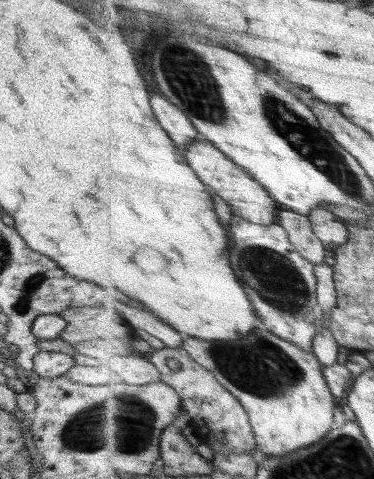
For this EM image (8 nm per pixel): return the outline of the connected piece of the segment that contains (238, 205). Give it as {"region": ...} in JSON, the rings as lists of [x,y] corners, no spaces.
{"region":[[[211,141],[192,143],[192,147],[182,149],[188,155],[190,165],[199,173],[208,188],[214,188],[232,207],[234,215],[247,218],[256,224],[272,225],[278,222],[279,212],[283,208],[271,193],[244,166],[237,164]]]}

